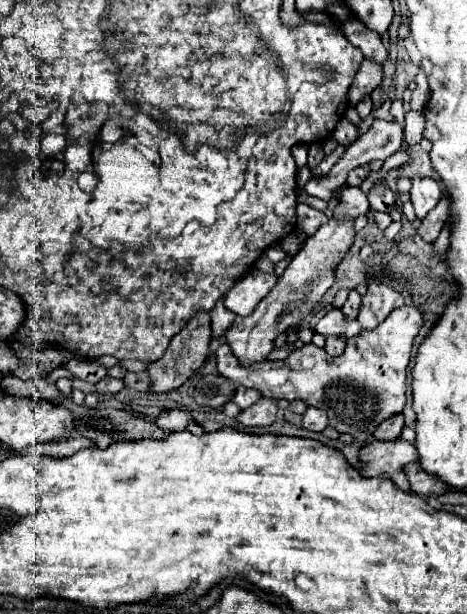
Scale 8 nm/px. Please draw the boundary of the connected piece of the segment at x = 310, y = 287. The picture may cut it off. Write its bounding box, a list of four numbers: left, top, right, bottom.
[224,219,354,367]

